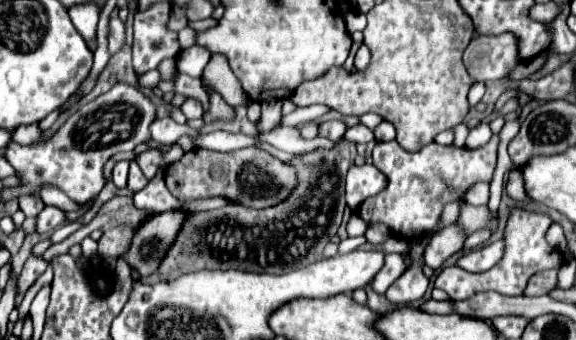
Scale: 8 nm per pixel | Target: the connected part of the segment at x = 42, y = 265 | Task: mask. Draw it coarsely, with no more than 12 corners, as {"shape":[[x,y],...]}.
{"shape":[[30,256],[20,274],[20,294],[16,306],[22,302],[30,284],[48,268],[44,256]]}

